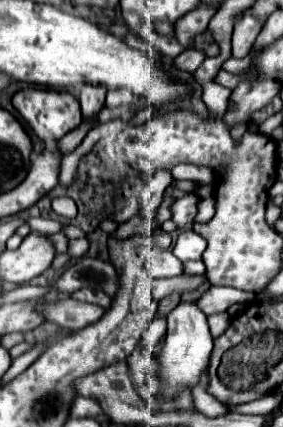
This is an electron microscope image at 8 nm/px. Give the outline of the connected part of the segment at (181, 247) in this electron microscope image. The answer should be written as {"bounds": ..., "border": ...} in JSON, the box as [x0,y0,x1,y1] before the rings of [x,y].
{"bounds":[174,229,206,261],"border":[[[192,229],[180,231],[176,245],[174,245],[174,255],[180,261],[190,261],[190,259],[202,259],[202,253],[206,249],[206,239],[202,239],[198,233]]]}

